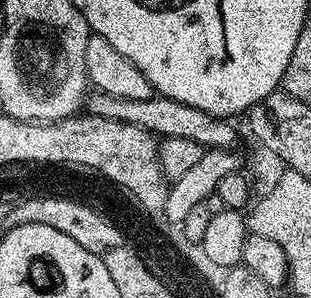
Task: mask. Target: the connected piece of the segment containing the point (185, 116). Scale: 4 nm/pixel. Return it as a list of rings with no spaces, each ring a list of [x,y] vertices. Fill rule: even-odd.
[[[93,90],[87,96],[87,112],[91,116],[111,118],[119,122],[127,122],[131,126],[139,126],[165,140],[187,138],[188,141],[197,142],[206,150],[211,148],[232,149],[233,143],[237,140],[237,132],[229,125],[232,123],[228,119],[212,116],[203,110],[195,110],[195,106],[187,106],[187,102],[175,102],[171,98],[156,94],[150,100],[135,102],[131,98],[115,98],[111,94]]]

